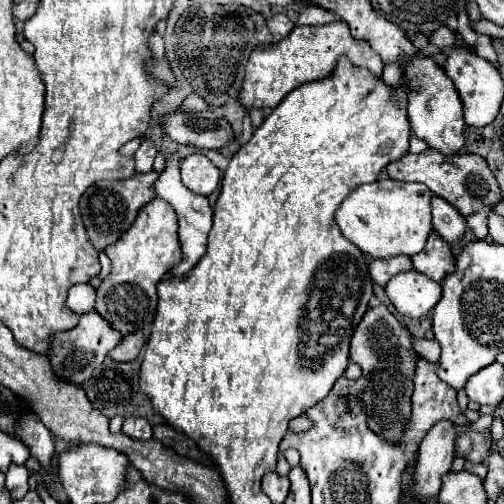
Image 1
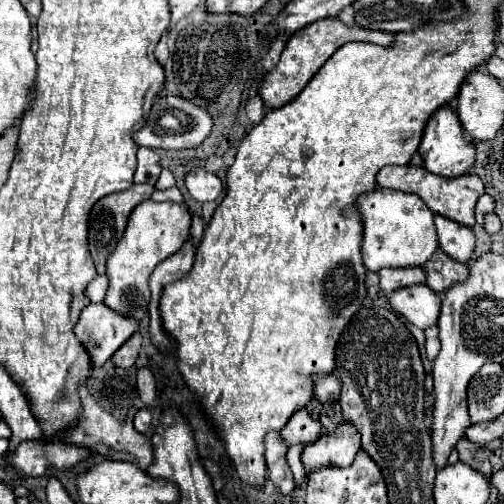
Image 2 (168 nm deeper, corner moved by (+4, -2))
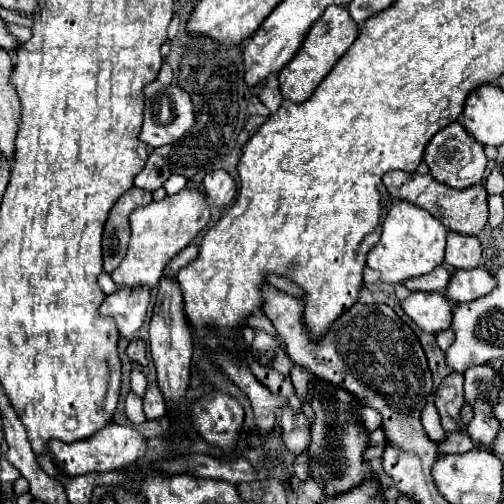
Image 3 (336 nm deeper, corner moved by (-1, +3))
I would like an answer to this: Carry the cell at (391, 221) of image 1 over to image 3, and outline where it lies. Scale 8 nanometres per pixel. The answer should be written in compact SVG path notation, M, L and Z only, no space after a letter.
M394 200L382 224L382 238L368 254L368 266L380 270L382 282L388 284L402 284L410 278L430 274L436 266L444 264L446 234L448 230L430 212L404 204L404 200Z

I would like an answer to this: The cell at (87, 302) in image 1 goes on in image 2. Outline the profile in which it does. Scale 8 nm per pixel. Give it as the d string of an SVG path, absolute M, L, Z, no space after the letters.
M97 277L95 281L91 281L91 285L85 289L85 295L91 303L101 303L107 291L107 277Z

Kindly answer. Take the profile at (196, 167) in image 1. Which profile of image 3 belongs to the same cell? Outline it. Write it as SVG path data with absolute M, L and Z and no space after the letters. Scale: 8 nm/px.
M214 170L204 178L204 192L212 204L218 208L228 208L236 198L236 182L228 172Z

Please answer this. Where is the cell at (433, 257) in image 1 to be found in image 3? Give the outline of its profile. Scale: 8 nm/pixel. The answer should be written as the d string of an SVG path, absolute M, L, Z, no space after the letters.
M456 270L452 274L452 280L446 288L446 296L454 302L470 302L470 300L478 300L486 294L492 292L492 288L496 288L496 278L482 270Z

